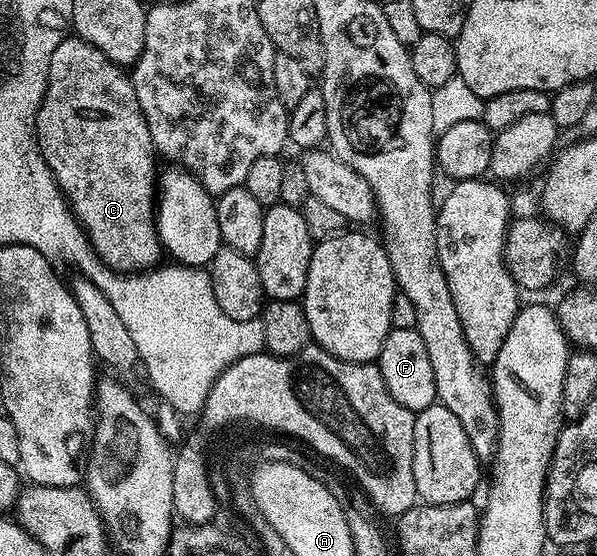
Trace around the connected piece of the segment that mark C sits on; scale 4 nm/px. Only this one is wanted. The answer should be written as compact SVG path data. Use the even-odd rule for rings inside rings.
M64 38L51 56L49 79L37 113L37 143L97 257L118 272L150 269L156 263L153 261L163 254L155 223L159 158L153 149L147 120L139 108L132 77L82 38Z

